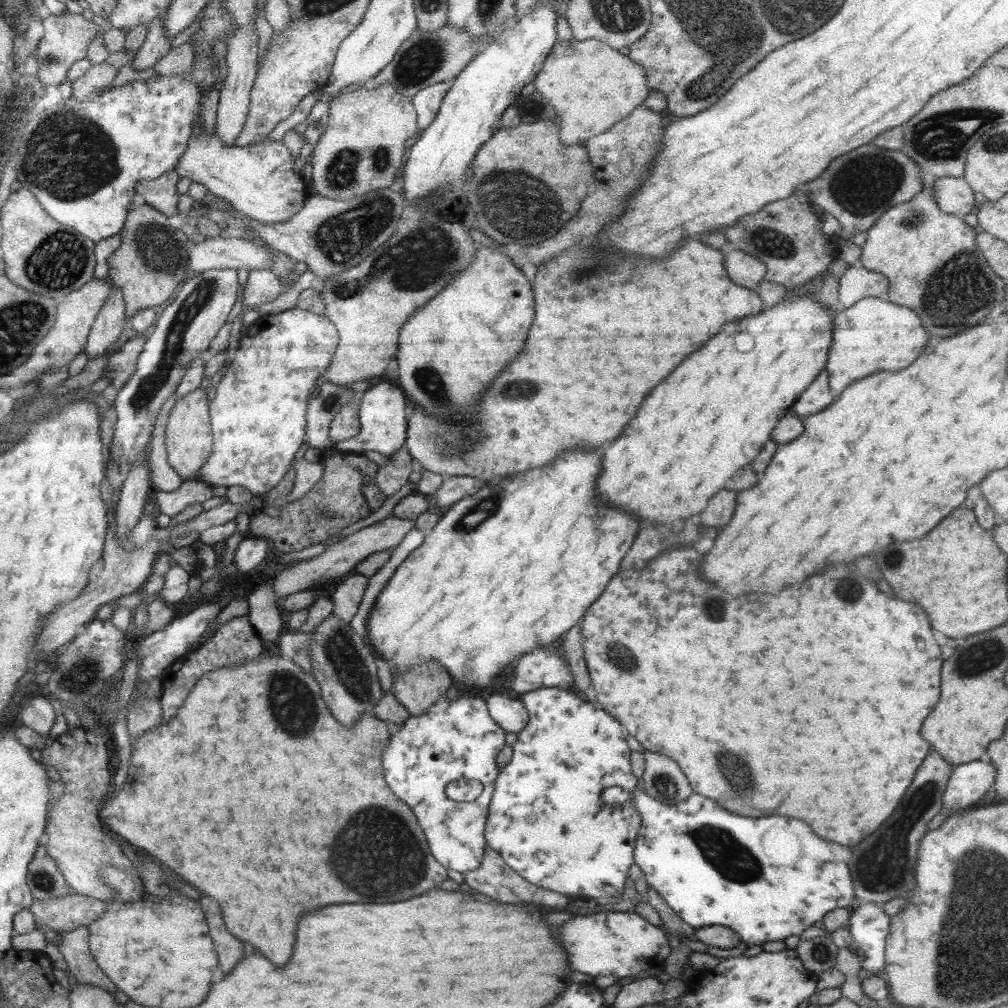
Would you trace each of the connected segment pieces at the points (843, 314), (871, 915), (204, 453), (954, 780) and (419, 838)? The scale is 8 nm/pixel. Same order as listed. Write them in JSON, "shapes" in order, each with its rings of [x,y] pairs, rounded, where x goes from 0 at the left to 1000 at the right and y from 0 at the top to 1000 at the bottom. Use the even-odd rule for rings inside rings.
{"shapes":[[[[870,295],[855,296],[843,306],[829,310],[826,315],[827,332],[818,363],[826,398],[846,379],[859,375],[871,367],[889,369],[903,363],[913,349],[927,337],[919,331],[913,315],[899,304],[891,304]]],[[[856,896],[844,904],[841,921],[845,928],[845,938],[855,960],[863,967],[869,967],[878,960],[878,937],[883,923],[885,909],[877,899]]],[[[192,385],[177,395],[169,407],[164,427],[164,443],[169,462],[182,474],[192,475],[199,462],[205,459],[211,445],[211,429],[207,414],[207,398],[202,386]]],[[[958,756],[945,761],[944,769],[940,774],[939,781],[935,789],[935,805],[929,809],[923,815],[923,822],[930,822],[940,811],[946,810],[949,806],[972,799],[972,792],[980,784],[985,782],[986,773],[988,773],[988,763],[981,756]]],[[[265,646],[253,655],[243,655],[233,661],[223,661],[202,668],[188,687],[188,690],[185,692],[181,704],[177,704],[177,708],[167,718],[146,724],[139,730],[139,734],[131,736],[133,744],[127,762],[127,772],[121,782],[116,783],[111,780],[97,805],[102,818],[108,824],[119,827],[123,833],[127,833],[133,839],[139,839],[153,851],[165,853],[161,855],[163,859],[173,863],[177,869],[187,873],[187,877],[194,879],[202,887],[214,891],[214,895],[220,901],[222,917],[226,919],[228,927],[252,938],[274,958],[282,958],[288,952],[294,933],[292,925],[296,919],[296,911],[302,905],[325,897],[339,897],[339,895],[375,895],[375,897],[397,895],[421,887],[423,883],[429,883],[438,873],[444,872],[443,862],[427,847],[421,824],[412,807],[400,794],[391,790],[389,783],[384,776],[381,776],[379,745],[388,733],[388,719],[376,713],[371,706],[362,706],[349,722],[339,720],[337,716],[331,714],[331,710],[323,702],[315,681],[315,676],[312,675],[310,668],[304,667],[299,661],[280,650],[271,650]],[[260,794],[268,794],[272,798],[260,800]]]]}

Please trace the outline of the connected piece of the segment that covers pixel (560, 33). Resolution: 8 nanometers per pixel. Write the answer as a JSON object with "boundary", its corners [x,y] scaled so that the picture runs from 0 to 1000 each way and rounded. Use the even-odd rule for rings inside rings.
{"boundary":[[[557,13],[553,16],[553,39],[539,62],[529,83],[532,89],[558,117],[556,137],[562,143],[573,143],[589,133],[601,131],[613,119],[621,117],[644,96],[645,87],[637,65],[601,42],[591,39],[573,40]]]}

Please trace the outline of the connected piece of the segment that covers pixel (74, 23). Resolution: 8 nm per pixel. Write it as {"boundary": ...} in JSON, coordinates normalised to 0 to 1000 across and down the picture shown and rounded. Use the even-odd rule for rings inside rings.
{"boundary":[[[67,10],[61,15],[45,12],[42,19],[45,33],[34,50],[38,63],[36,75],[44,85],[51,83],[58,86],[66,79],[71,63],[86,58],[89,43],[101,31],[100,23],[97,20],[88,21],[80,14],[72,14]]]}

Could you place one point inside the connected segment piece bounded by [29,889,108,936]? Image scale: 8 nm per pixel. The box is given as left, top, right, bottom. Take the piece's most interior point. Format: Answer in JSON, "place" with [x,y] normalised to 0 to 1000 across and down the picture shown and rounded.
{"place":[61,908]}

